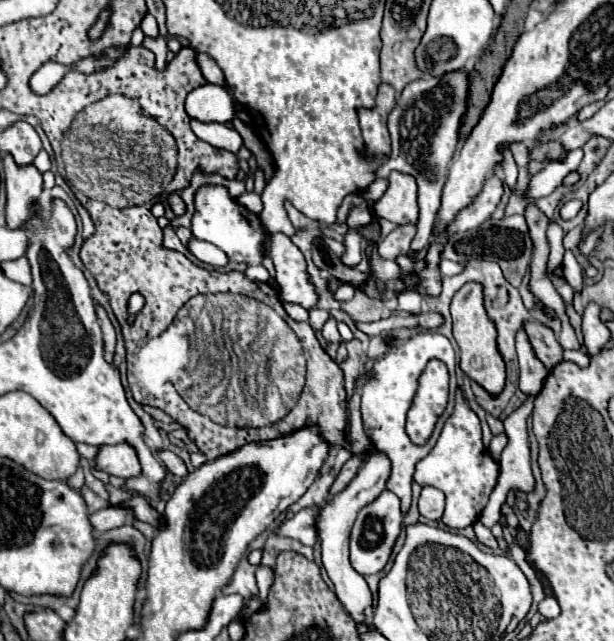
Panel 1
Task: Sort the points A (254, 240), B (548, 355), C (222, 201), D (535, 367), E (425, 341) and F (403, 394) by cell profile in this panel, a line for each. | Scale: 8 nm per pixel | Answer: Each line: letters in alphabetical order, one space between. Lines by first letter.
A C
B
D
E F

